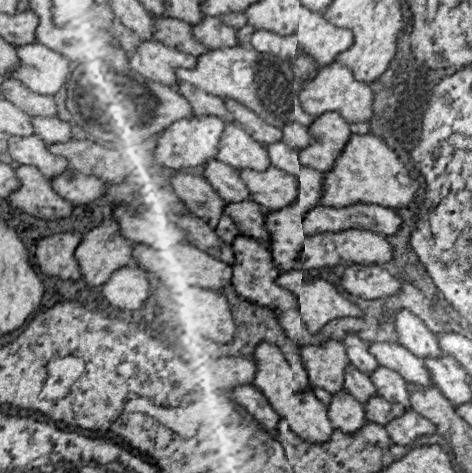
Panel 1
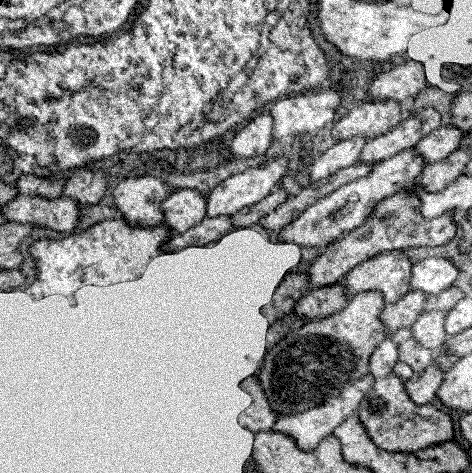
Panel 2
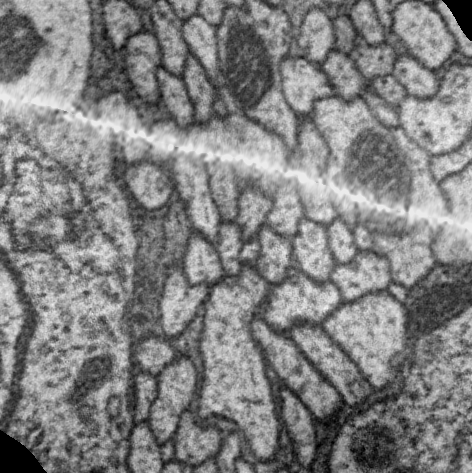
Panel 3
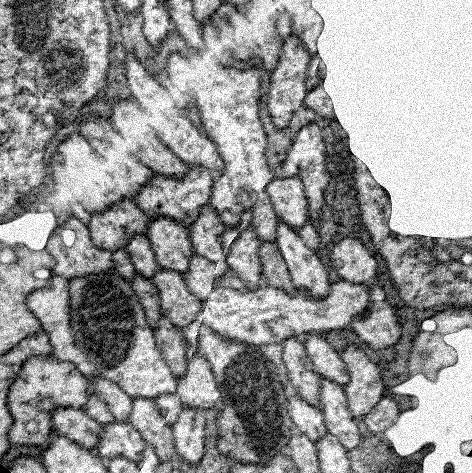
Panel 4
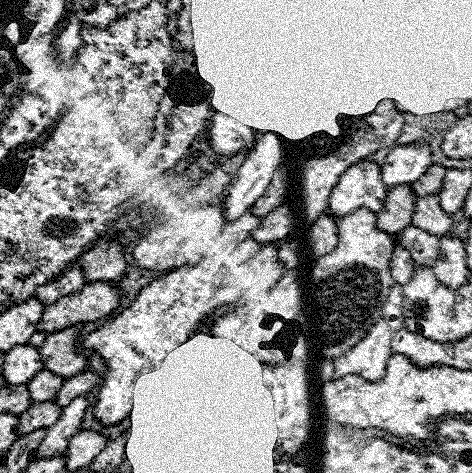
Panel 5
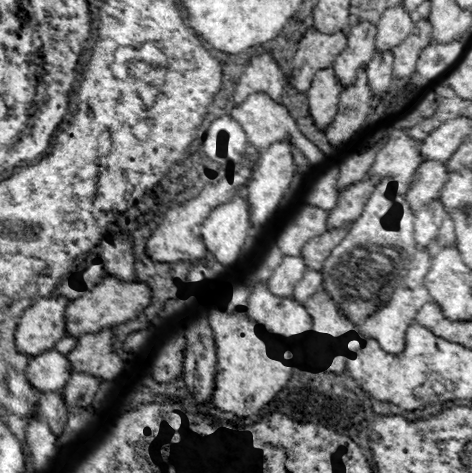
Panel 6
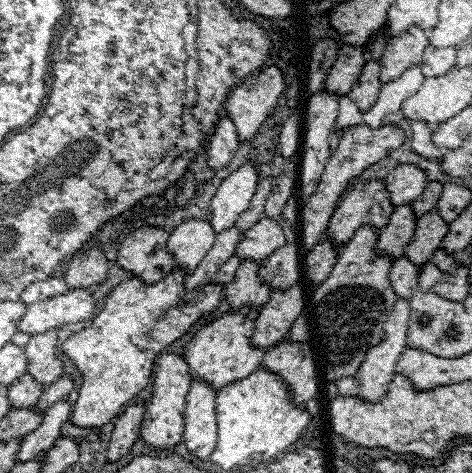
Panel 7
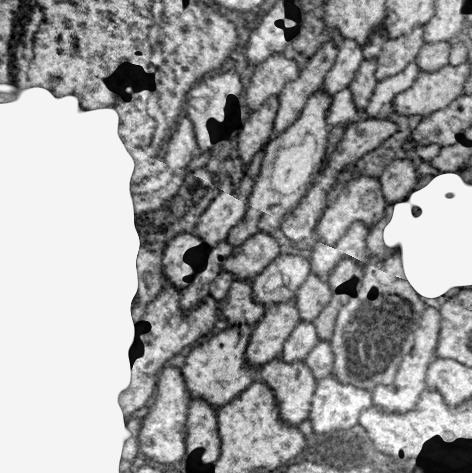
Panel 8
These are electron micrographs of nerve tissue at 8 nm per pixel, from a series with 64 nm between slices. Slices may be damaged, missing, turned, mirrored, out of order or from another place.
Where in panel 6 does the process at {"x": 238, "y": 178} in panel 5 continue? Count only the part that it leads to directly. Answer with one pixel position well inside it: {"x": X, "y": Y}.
{"x": 277, "y": 165}

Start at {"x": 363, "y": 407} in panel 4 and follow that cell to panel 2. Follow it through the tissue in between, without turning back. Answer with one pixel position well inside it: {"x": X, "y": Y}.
{"x": 374, "y": 119}

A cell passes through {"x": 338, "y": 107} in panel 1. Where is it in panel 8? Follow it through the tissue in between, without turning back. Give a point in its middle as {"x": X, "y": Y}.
{"x": 336, "y": 406}

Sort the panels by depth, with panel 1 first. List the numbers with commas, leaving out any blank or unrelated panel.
1, 6, 4, 3, 5, 2, 7, 8

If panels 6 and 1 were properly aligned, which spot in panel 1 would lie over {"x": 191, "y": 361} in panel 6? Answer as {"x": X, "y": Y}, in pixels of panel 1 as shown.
{"x": 380, "y": 231}

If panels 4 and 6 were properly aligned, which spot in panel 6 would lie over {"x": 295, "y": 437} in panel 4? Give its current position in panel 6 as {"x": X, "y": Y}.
{"x": 397, "y": 82}

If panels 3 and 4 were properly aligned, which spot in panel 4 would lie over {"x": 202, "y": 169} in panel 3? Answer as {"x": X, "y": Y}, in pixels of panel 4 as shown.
{"x": 299, "y": 278}

